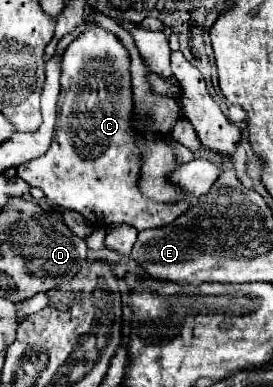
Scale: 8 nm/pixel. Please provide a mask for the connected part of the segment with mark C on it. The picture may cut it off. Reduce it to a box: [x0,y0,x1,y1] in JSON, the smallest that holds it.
[17,20,219,230]

